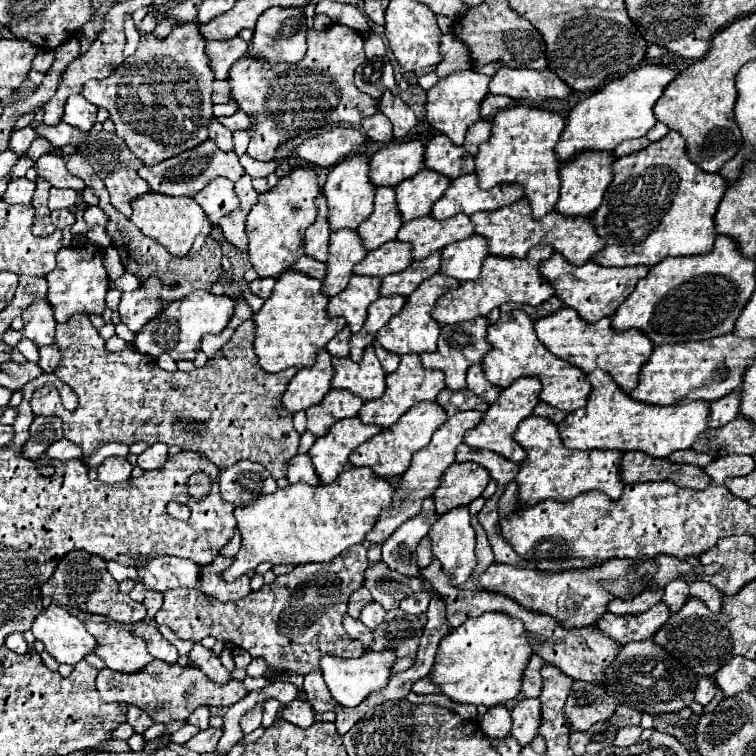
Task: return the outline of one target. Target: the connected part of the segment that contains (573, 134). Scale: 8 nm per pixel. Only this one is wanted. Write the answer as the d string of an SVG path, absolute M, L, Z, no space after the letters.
M647 64L639 70L631 70L627 76L613 80L603 90L581 100L569 114L567 124L561 132L561 138L555 146L555 154L559 162L569 162L579 152L601 150L613 152L623 140L641 138L655 126L655 114L651 112L665 86L677 76L675 66L657 66Z

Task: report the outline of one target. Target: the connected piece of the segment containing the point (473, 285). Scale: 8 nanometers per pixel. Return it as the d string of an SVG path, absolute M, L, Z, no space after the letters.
M535 246L529 250L525 258L499 258L499 256L487 256L481 268L481 274L475 282L463 282L459 288L453 288L445 292L431 316L437 320L441 326L443 324L457 324L465 320L475 320L479 316L487 316L493 308L505 304L505 302L515 302L515 304L527 304L527 306L539 306L547 298L553 296L551 286L541 278L539 266L543 260L551 258L553 250L551 246Z

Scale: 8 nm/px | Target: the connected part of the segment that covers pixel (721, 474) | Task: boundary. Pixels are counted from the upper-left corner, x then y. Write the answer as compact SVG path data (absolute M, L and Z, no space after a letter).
M723 456L703 468L703 472L715 484L723 484L727 478L733 478L733 476L745 476L753 470L755 470L755 462L751 456Z

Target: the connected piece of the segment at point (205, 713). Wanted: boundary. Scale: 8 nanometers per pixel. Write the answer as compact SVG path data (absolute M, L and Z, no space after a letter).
M203 706L203 708L199 708L199 710L195 710L195 714L191 714L191 718L187 720L189 724L193 724L193 726L197 726L199 730L207 730L209 728L209 708L207 706Z

